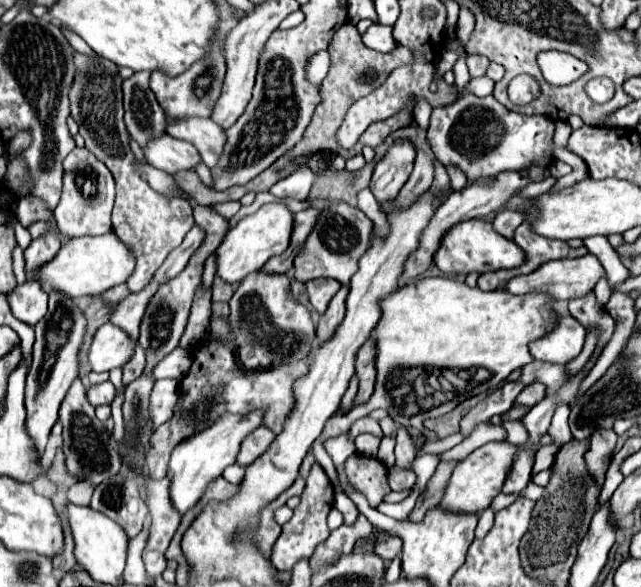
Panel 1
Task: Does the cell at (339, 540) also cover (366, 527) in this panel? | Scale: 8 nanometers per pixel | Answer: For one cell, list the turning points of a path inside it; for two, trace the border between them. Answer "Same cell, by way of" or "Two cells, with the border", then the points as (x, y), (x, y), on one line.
Same cell, by way of (338, 535)

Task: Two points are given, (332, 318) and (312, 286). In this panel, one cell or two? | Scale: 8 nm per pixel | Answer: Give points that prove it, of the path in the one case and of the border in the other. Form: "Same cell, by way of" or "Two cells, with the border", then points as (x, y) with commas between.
Two cells, with the border (321, 316), (326, 312), (332, 297), (343, 286)

